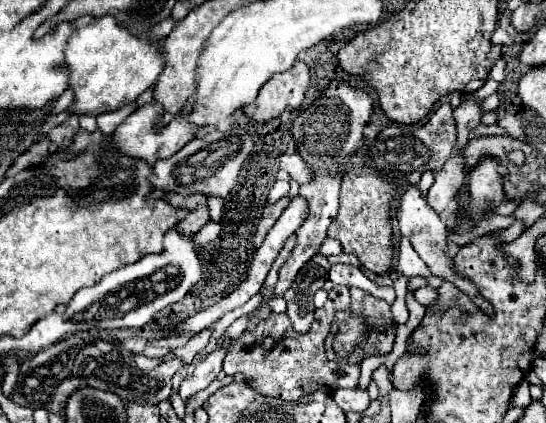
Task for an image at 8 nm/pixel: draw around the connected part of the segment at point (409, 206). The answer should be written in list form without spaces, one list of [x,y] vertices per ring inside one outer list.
[[[409,186],[409,188],[399,196],[399,204],[397,204],[397,210],[395,210],[395,218],[397,218],[397,222],[399,222],[401,234],[409,238],[409,242],[413,244],[413,248],[417,250],[417,254],[421,256],[421,260],[429,266],[431,274],[433,274],[433,276],[447,278],[449,282],[453,282],[459,290],[463,290],[465,294],[469,294],[469,296],[473,298],[473,302],[475,302],[483,312],[489,314],[489,302],[485,302],[485,300],[477,294],[473,282],[455,276],[455,272],[453,272],[453,260],[449,258],[449,252],[447,252],[447,228],[445,228],[445,224],[441,222],[441,218],[437,216],[437,212],[429,206],[427,198],[419,192],[417,186]]]

